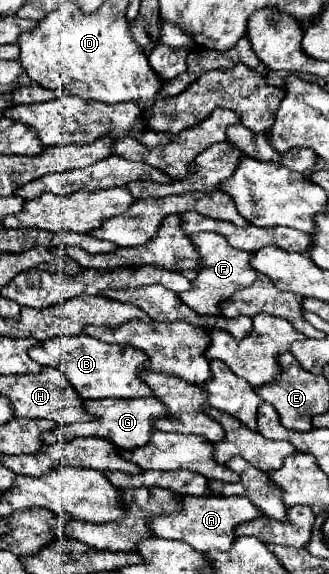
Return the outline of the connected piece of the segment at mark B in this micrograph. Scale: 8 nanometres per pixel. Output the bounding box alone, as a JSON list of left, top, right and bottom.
[30,334,152,398]

